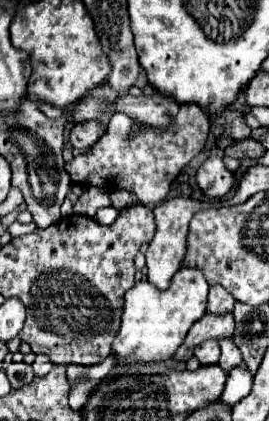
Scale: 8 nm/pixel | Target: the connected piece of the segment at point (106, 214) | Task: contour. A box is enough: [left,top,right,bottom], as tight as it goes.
[96,207,118,225]

